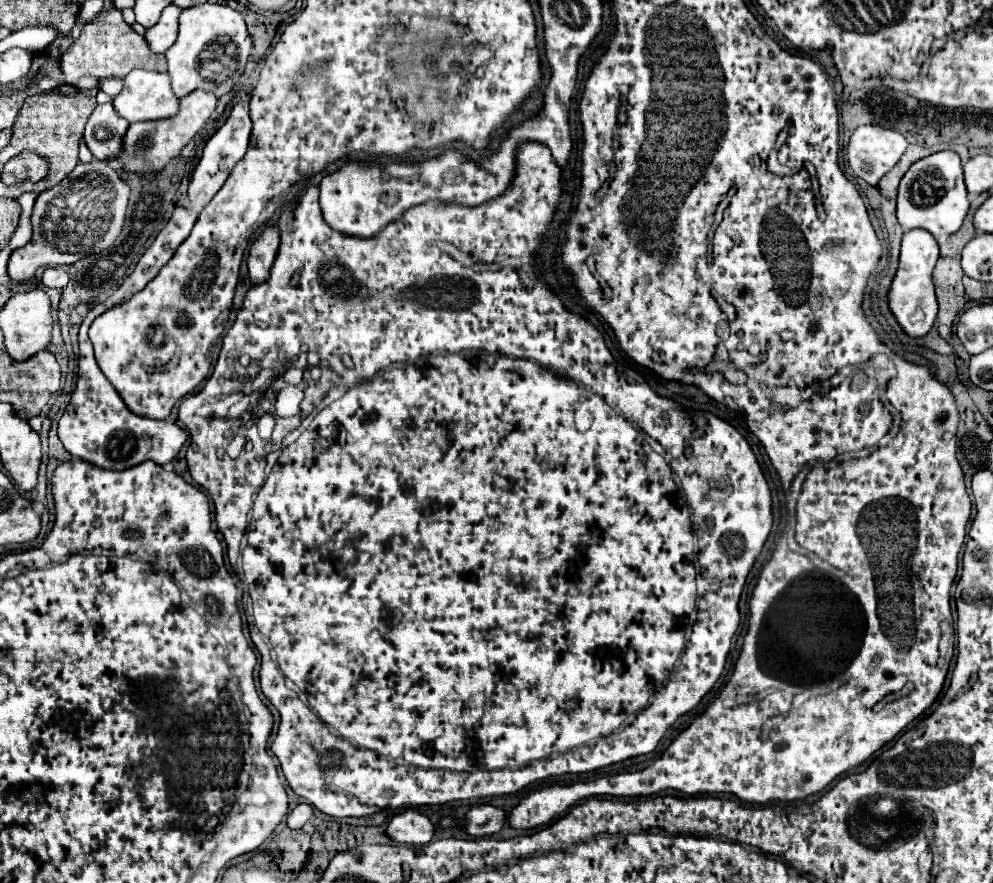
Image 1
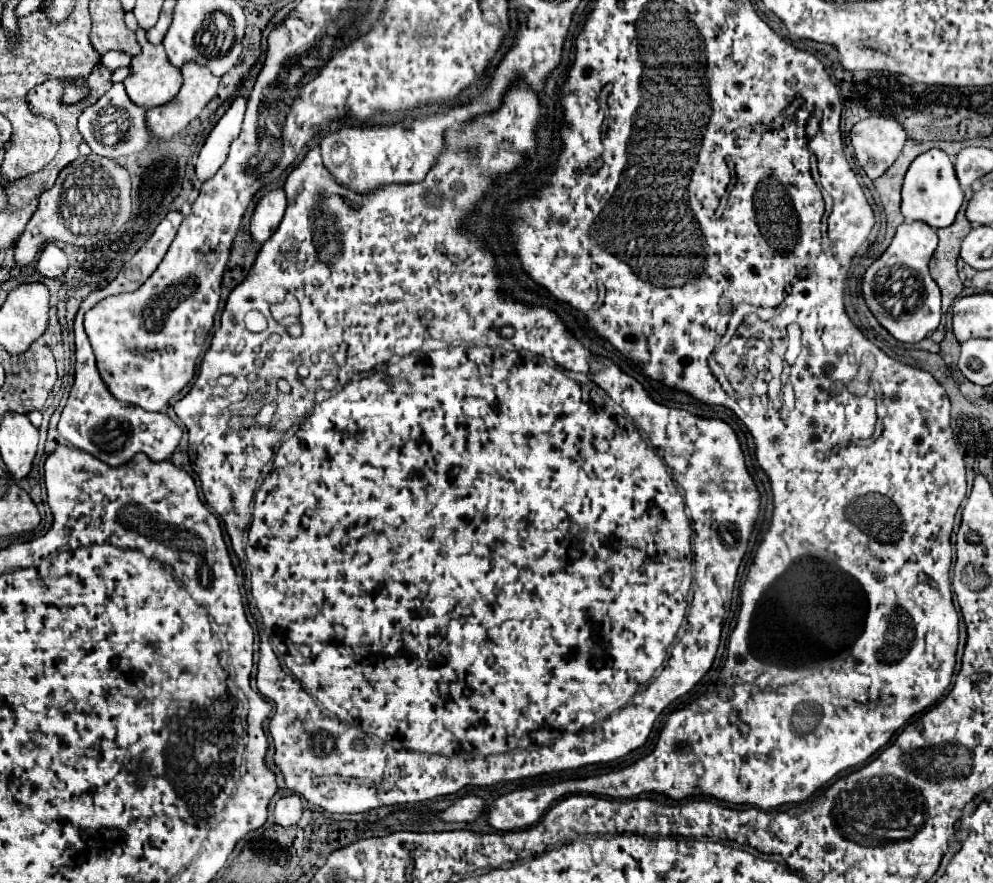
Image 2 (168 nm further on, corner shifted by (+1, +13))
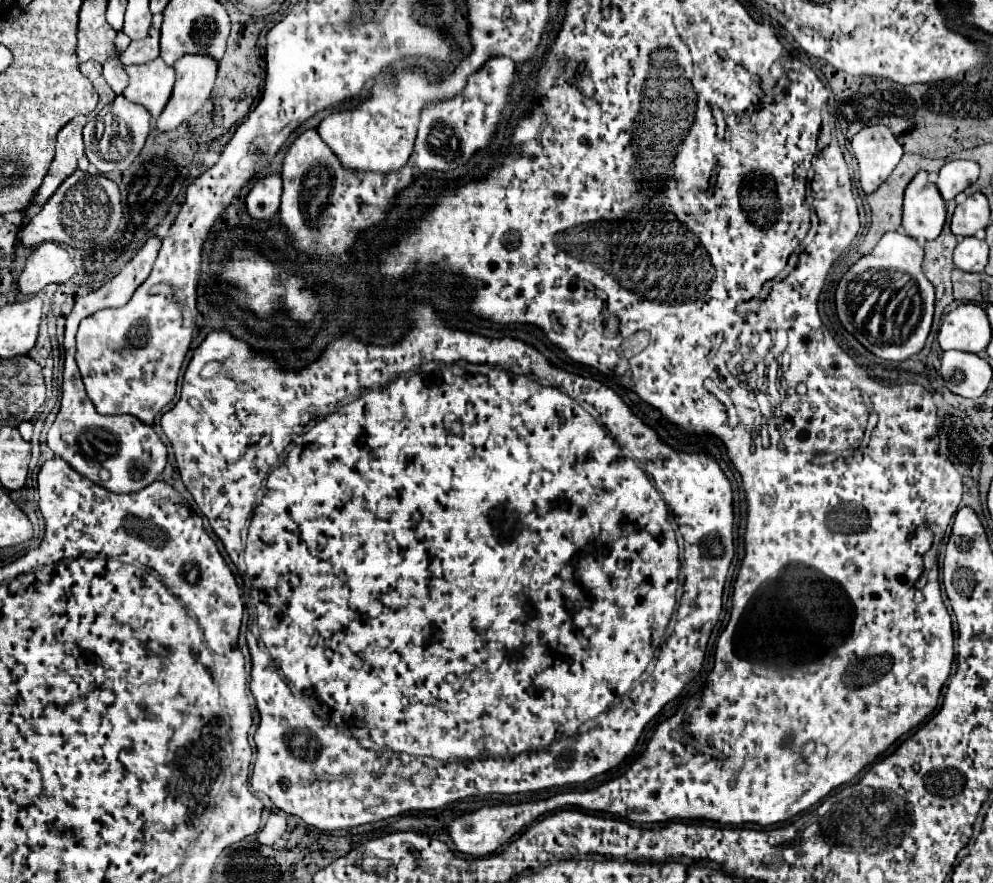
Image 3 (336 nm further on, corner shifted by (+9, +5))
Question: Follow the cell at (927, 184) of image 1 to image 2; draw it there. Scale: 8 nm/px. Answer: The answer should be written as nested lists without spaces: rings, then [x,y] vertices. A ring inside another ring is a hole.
[[[929,149],[913,159],[905,173],[903,191],[901,191],[901,213],[907,221],[925,221],[927,225],[939,229],[949,227],[961,209],[963,191],[955,175],[951,157],[943,149]]]

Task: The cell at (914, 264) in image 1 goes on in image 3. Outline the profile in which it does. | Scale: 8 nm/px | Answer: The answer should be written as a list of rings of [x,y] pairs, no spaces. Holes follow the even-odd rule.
[[[891,231],[837,283],[835,309],[841,325],[879,359],[899,363],[925,347],[933,323],[935,289],[923,275],[921,263],[923,249],[917,241],[901,231]]]

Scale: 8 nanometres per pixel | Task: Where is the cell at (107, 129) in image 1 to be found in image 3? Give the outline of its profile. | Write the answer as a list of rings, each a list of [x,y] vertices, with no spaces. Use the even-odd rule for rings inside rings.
[[[119,95],[111,105],[107,105],[97,119],[89,121],[83,131],[85,139],[85,155],[95,165],[101,173],[117,171],[117,169],[127,169],[135,157],[141,153],[145,139],[151,131],[151,115],[145,111],[145,107],[127,101],[123,95]],[[121,141],[121,147],[119,147]]]

